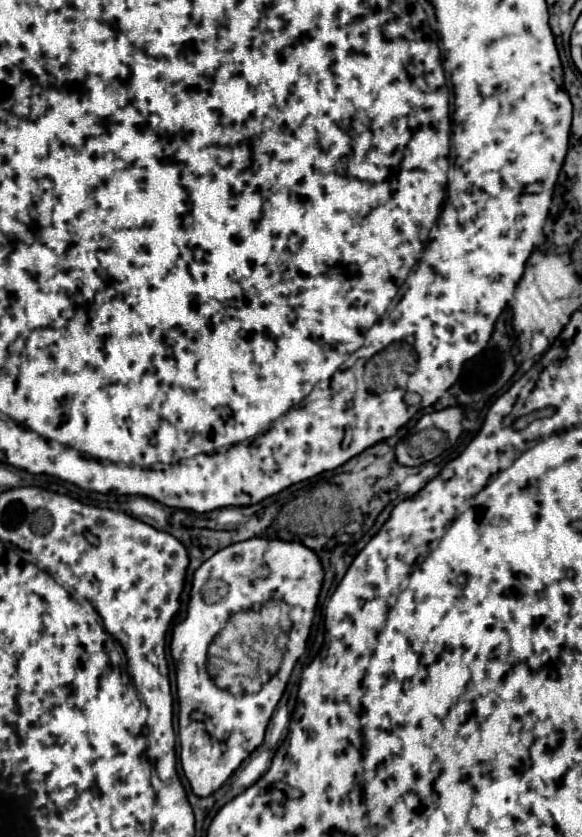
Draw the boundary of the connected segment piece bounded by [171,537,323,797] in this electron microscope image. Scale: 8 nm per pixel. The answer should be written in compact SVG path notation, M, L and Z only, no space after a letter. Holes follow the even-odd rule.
M255 537L229 545L217 551L195 571L187 617L175 625L171 639L171 657L177 663L181 767L195 795L207 797L215 793L263 743L267 723L285 691L297 659L305 651L305 641L315 617L321 583L323 567L319 557L297 541L281 539L265 541ZM263 565L267 567L265 577L261 577ZM271 599L281 599L289 605L287 619L291 619L291 627L287 627L287 655L281 659L279 671L273 675L275 679L271 679L271 683L267 681L267 687L261 687L259 693L233 695L231 691L217 687L207 673L207 649L211 641L223 631L231 615L259 609L261 603Z

